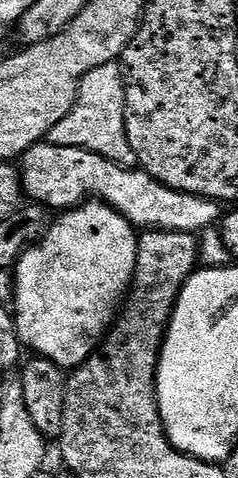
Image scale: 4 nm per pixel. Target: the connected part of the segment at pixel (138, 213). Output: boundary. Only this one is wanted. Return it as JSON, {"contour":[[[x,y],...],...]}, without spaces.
{"contour":[[[46,139],[41,141],[39,145],[30,147],[25,151],[23,157],[19,158],[18,172],[23,196],[29,202],[49,211],[67,211],[75,209],[77,205],[82,205],[86,201],[99,199],[114,211],[122,214],[131,225],[139,227],[141,230],[165,229],[166,231],[195,234],[199,234],[202,229],[213,228],[222,217],[222,212],[220,213],[220,209],[222,209],[221,202],[211,201],[205,197],[190,195],[182,191],[174,191],[139,167],[119,165],[94,151],[82,147],[52,145]]]}

